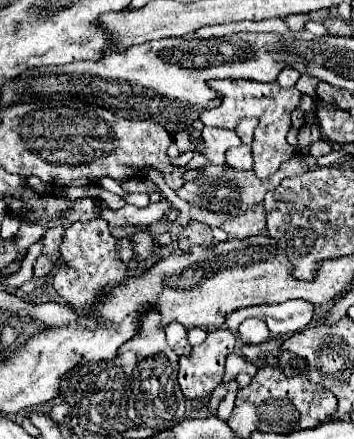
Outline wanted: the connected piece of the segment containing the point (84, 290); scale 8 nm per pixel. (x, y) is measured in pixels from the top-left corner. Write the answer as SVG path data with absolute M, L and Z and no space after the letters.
M101 217L69 225L63 235L63 243L59 245L59 255L61 259L53 273L53 287L67 305L79 311L93 311L107 285L123 283L129 277L129 267L117 253L117 239L111 235L107 221Z

